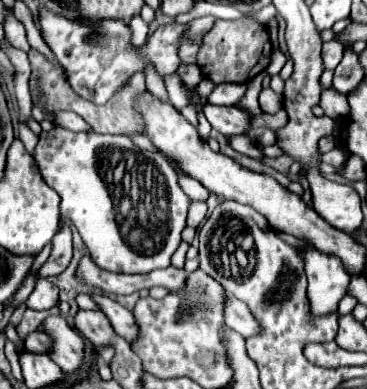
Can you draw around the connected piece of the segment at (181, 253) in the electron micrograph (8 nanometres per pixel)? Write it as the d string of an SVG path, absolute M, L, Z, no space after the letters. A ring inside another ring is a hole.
M185 241L180 243L180 246L171 258L171 265L178 269L183 269L186 261L186 253L189 249L189 244Z

